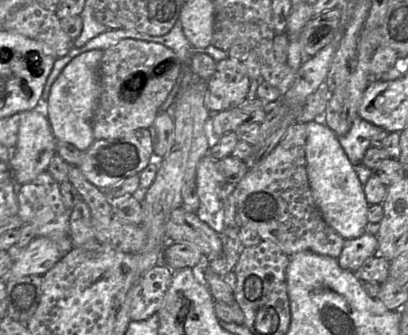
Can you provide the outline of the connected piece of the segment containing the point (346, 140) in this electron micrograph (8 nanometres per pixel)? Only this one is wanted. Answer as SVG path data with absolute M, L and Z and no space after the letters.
M358 116L353 121L350 130L346 134L338 136L339 143L353 167L362 162L370 147L372 137L380 130L384 129Z

